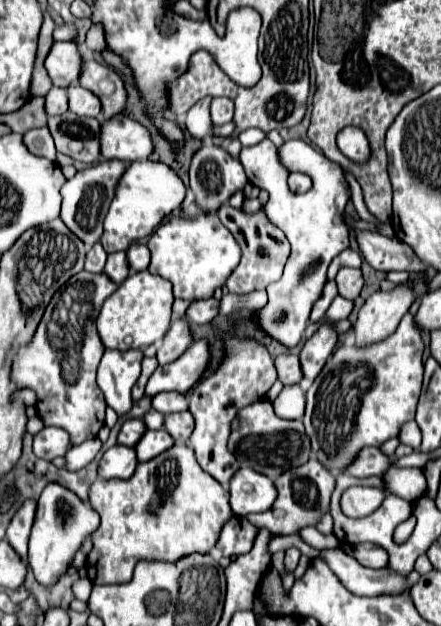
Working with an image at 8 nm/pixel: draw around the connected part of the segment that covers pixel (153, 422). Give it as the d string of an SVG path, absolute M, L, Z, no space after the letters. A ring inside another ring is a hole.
M149 410L143 416L143 420L145 420L149 430L161 430L161 428L165 428L165 416L161 412L157 412L157 410Z

